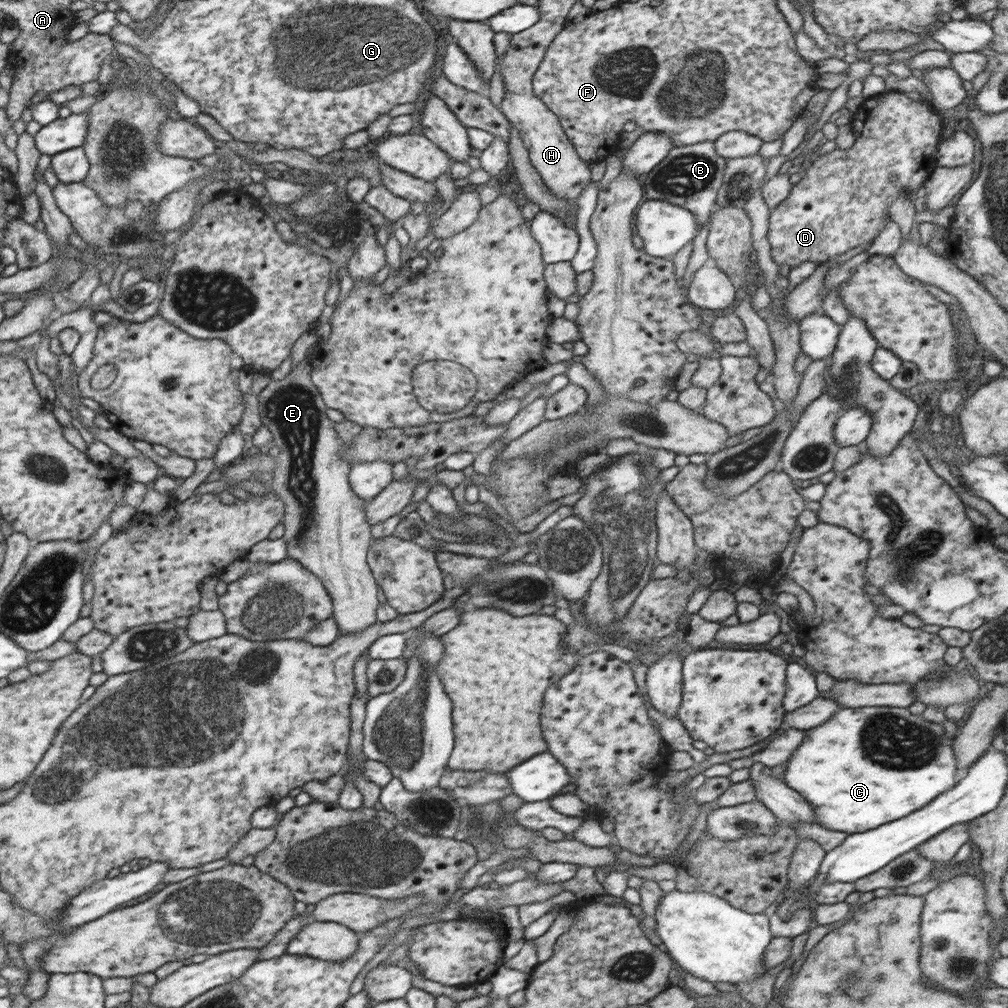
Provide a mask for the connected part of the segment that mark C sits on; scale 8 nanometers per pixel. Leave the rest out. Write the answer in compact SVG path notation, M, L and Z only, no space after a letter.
M891 706L840 708L826 724L808 731L806 740L802 740L786 763L783 779L811 804L816 818L814 823L848 835L908 816L954 787L961 776L954 754L954 737L946 736L942 724L928 722L925 715L916 716L907 708Z

